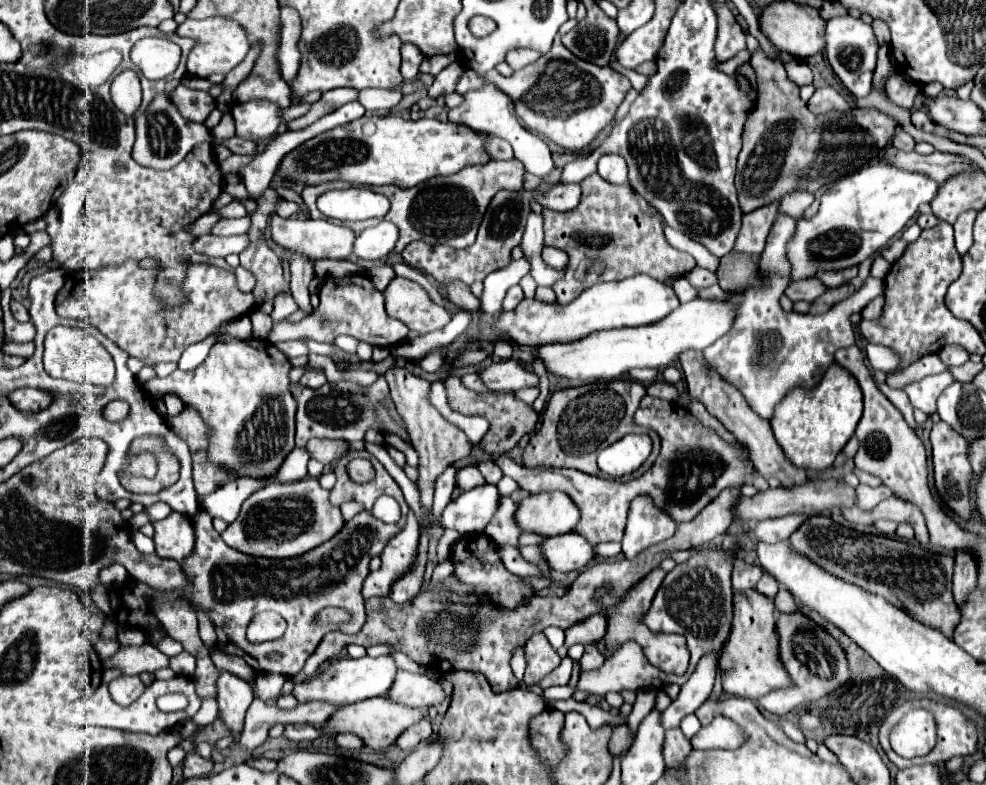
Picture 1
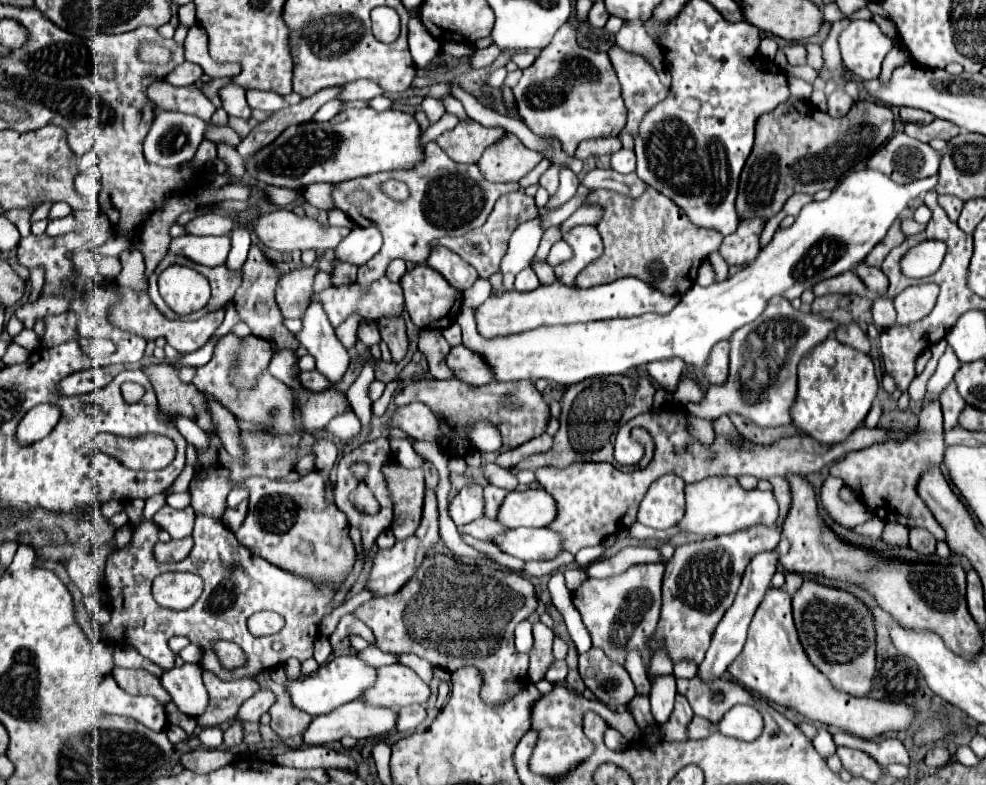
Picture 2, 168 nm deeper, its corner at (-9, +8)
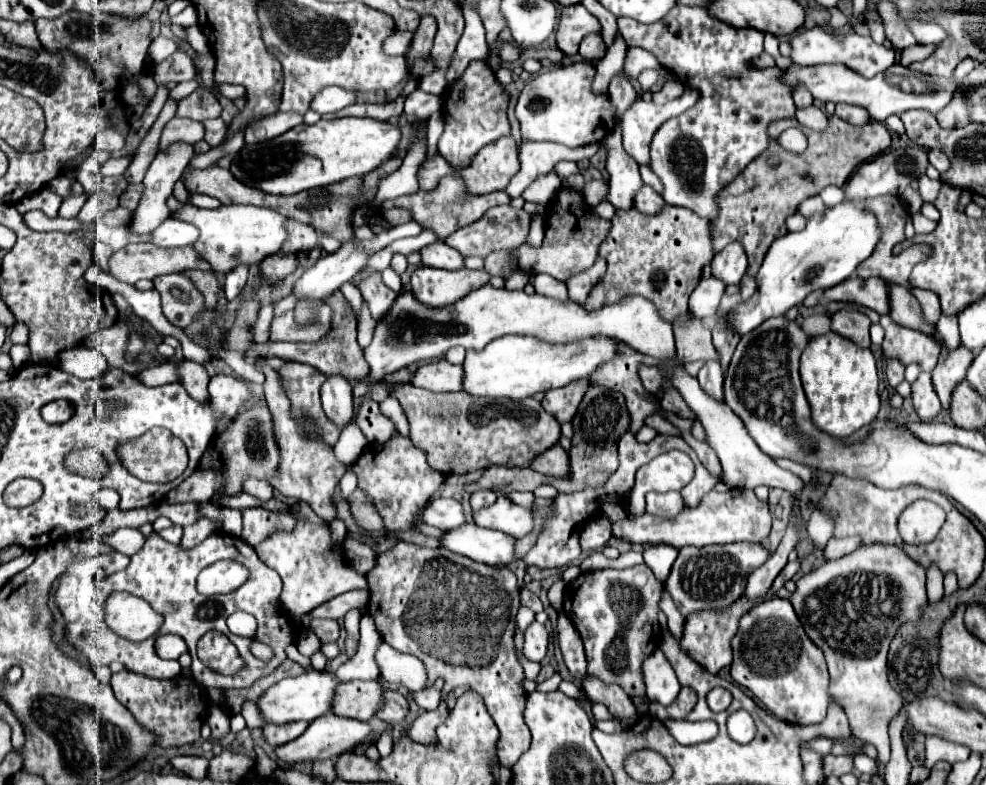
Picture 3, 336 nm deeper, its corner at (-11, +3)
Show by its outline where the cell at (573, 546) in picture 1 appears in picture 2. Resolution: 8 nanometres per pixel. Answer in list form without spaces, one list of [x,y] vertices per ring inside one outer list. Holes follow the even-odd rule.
[[[514,528],[494,538],[494,544],[520,560],[552,560],[564,550],[564,540],[550,528]]]

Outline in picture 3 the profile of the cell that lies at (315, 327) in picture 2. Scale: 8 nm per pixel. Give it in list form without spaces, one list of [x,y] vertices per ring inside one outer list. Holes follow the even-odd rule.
[[[332,375],[322,385],[322,409],[334,425],[338,427],[348,425],[348,421],[354,415],[354,397],[352,387],[344,377]]]

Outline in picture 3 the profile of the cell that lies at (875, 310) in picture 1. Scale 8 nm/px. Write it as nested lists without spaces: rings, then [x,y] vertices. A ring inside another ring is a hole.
[[[882,315],[880,325],[886,331],[882,349],[886,359],[898,359],[902,365],[918,363],[922,371],[932,371],[940,355],[940,343],[934,337],[896,325],[890,315]]]

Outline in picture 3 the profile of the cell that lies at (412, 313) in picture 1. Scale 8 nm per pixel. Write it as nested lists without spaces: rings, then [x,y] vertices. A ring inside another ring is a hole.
[[[418,267],[412,273],[412,291],[418,297],[418,301],[438,307],[438,305],[450,305],[470,293],[470,289],[478,289],[480,285],[486,285],[490,275],[486,271],[470,271],[470,269],[458,269],[458,271],[446,271],[446,269],[434,269],[434,267]]]

